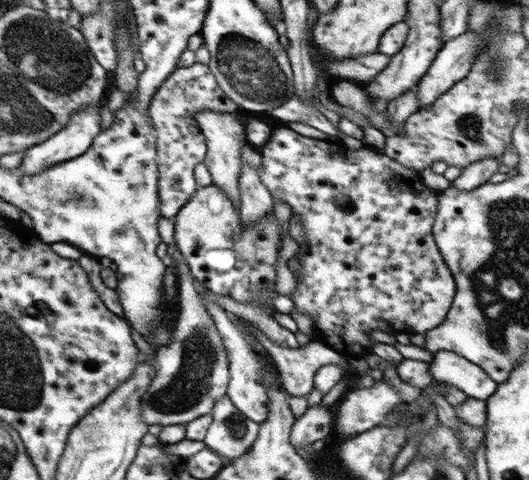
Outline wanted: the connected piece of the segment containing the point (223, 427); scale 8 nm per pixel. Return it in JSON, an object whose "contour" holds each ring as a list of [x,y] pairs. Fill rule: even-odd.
{"contour":[[[227,396],[214,404],[210,414],[213,420],[203,439],[205,445],[226,458],[228,463],[238,460],[256,441],[259,423],[244,416]]]}

